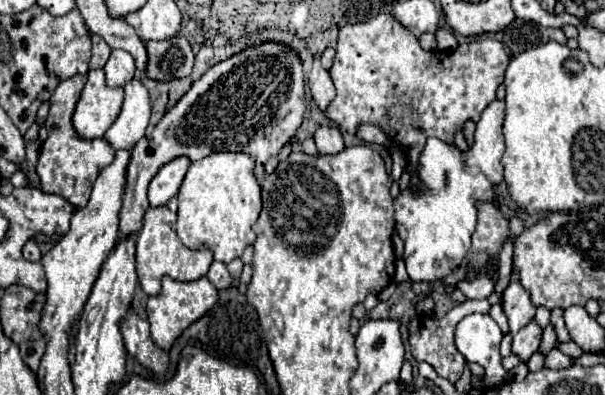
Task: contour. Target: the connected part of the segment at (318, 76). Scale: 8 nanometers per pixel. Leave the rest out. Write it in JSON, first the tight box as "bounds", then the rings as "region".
{"bounds":[308,58,336,110],"region":[[[314,58],[314,62],[312,62],[312,70],[308,74],[308,80],[310,80],[312,98],[318,102],[320,110],[324,110],[330,104],[330,100],[334,98],[336,90],[334,90],[334,84],[332,84],[328,72],[320,66],[318,58]]]}

